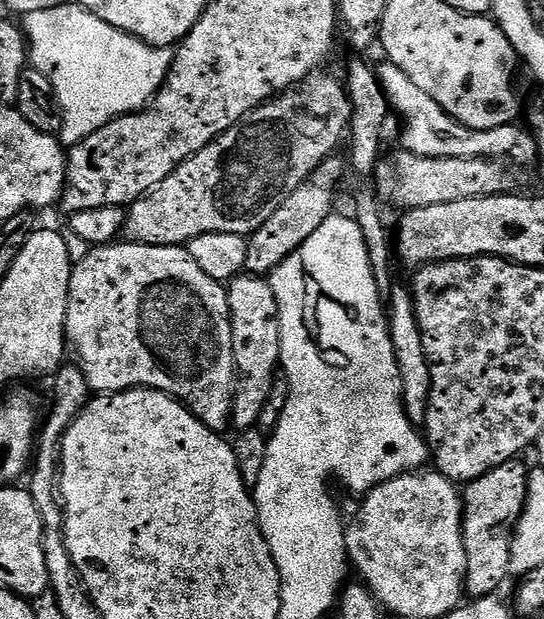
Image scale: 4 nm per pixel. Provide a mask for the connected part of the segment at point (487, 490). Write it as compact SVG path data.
M511 461L484 473L478 479L465 484L461 492L462 497L462 536L464 537L464 553L466 554L466 589L465 594L471 600L484 599L495 594L494 591L510 575L509 553L512 529L516 527L518 519L526 503L528 467L522 461Z

